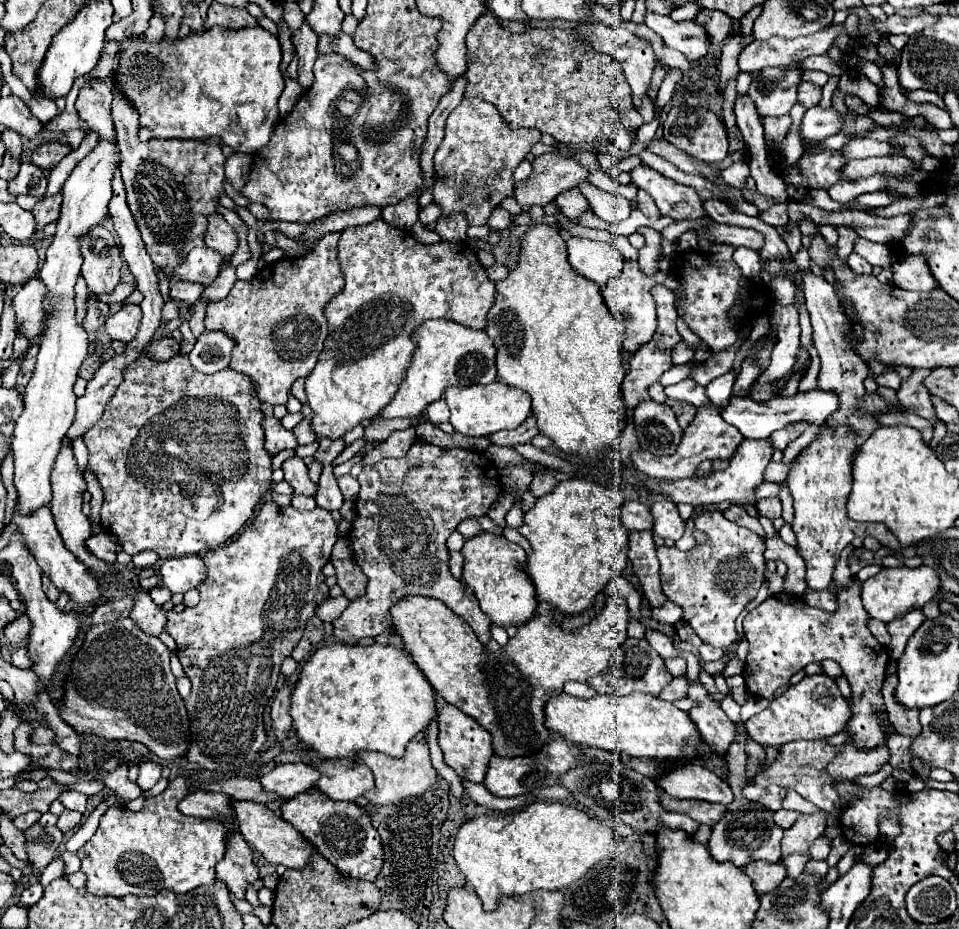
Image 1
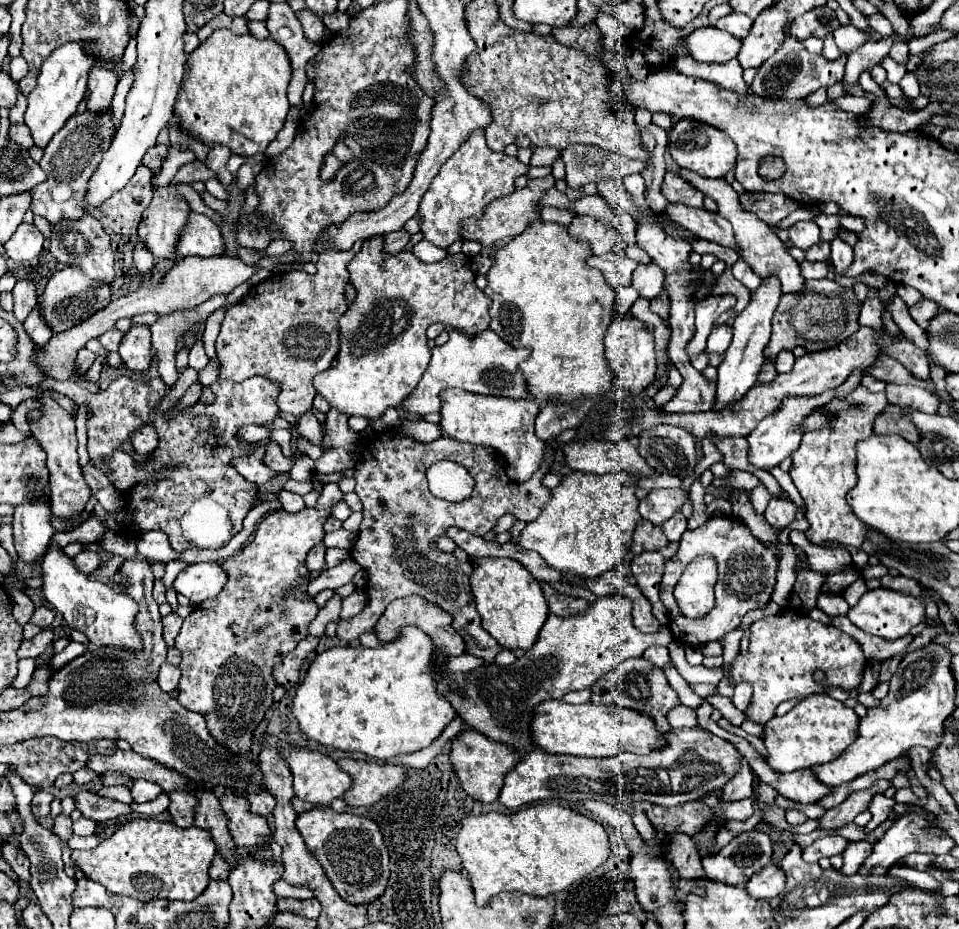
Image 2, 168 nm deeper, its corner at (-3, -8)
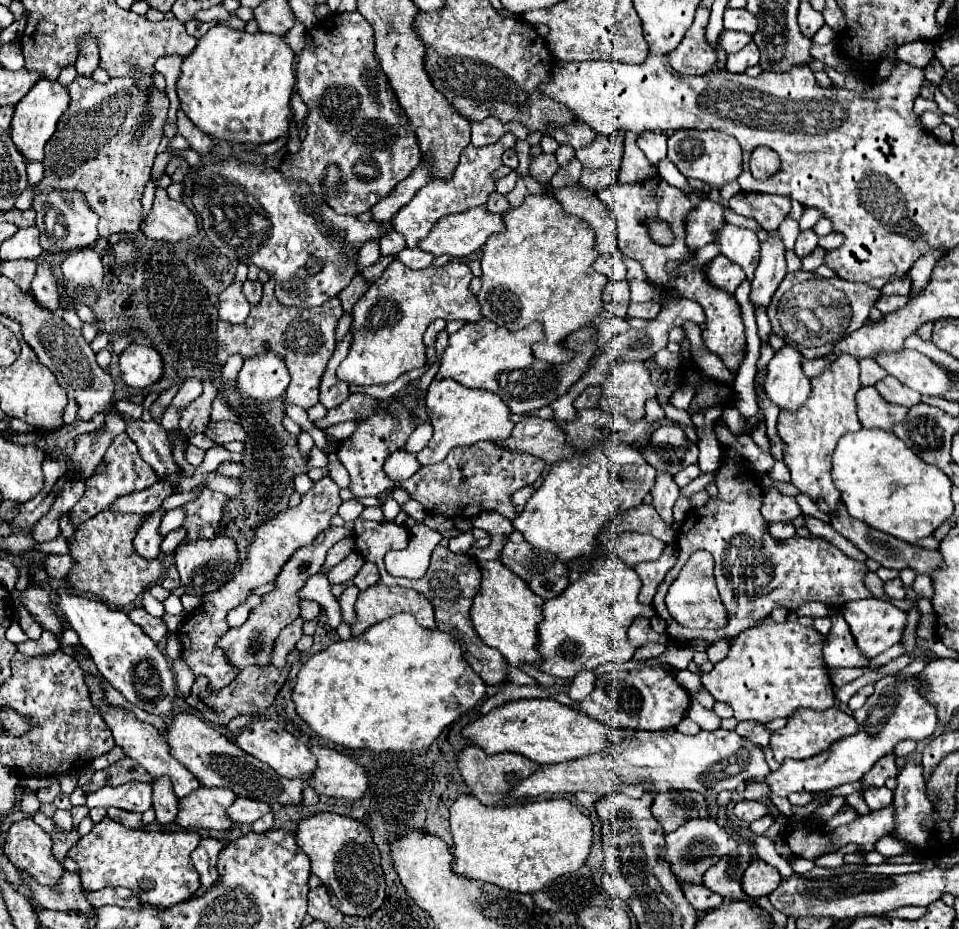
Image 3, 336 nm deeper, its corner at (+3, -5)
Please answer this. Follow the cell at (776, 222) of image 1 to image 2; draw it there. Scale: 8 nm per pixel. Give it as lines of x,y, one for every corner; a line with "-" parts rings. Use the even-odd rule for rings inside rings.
812,221
810,223
796,223
796,225
788,227
786,231
788,231
792,245
800,247
800,249
808,249
820,241
820,227

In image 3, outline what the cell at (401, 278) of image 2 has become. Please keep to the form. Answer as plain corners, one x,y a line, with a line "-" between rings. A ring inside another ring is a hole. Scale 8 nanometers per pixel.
394,258
384,274
368,288
368,292
354,306
352,320
352,348
346,360
338,368
338,378
348,384
376,386
394,382
400,374
424,368
426,352
422,344
422,334
436,318
446,322
482,320
480,304
470,292
472,272
460,260
450,260
442,268
412,270
406,268
398,258

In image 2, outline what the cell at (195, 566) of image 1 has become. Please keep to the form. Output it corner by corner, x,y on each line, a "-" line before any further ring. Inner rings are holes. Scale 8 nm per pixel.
196,563
188,565
178,573
172,587
188,597
194,605
200,605
212,595
218,595
226,583
226,573
218,563

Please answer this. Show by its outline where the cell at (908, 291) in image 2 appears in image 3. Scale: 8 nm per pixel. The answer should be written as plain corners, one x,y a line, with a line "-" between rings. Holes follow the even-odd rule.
882,296
882,298
878,298
876,308
882,314
890,314
890,312
896,312
896,308
904,308
906,304
908,304
906,296

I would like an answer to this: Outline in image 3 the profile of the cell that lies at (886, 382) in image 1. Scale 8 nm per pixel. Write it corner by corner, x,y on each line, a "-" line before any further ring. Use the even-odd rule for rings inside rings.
886,376
884,380
876,382
874,388
882,394
884,400
892,402
892,404
900,404
900,406
914,406
920,402
920,394
908,386
904,386
900,380
896,380
894,376

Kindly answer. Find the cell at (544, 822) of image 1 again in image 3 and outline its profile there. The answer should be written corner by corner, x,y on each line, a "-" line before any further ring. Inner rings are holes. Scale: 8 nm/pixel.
460,794
450,806
450,826
454,836
454,872
486,880
512,892
538,892
546,882
578,870
590,854
592,820
568,800
540,800
514,806
482,806
476,796

